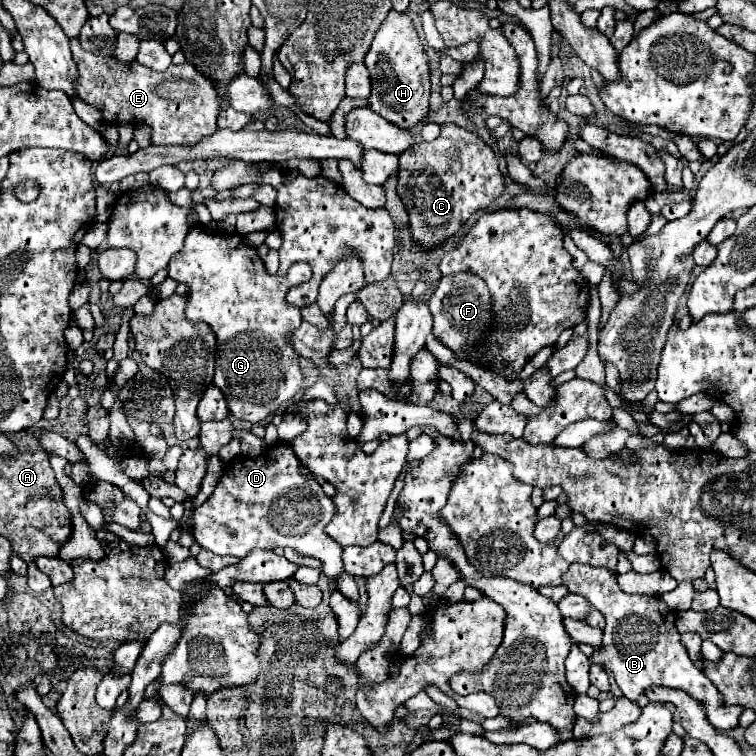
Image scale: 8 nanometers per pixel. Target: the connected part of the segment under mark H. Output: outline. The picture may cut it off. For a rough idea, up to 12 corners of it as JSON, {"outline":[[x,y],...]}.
{"outline":[[391,10],[365,64],[371,110],[411,130],[429,106],[429,58]]}

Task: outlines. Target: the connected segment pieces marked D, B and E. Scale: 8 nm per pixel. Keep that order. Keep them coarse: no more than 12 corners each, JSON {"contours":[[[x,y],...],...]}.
{"contours":[[[287,442],[227,466],[195,542],[245,558],[289,546],[333,584],[335,504]],[[591,564],[563,574],[607,620],[591,662],[623,696],[691,694],[715,730],[739,728],[693,664],[663,598],[625,594]],[[71,52],[81,100],[153,144],[217,130],[219,86],[191,62],[165,72]]]}

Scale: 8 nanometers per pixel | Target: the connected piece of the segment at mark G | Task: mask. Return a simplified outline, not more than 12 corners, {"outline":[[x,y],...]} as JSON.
{"outline":[[189,230],[167,276],[217,338],[213,384],[251,424],[303,390],[290,287],[243,236]]}

